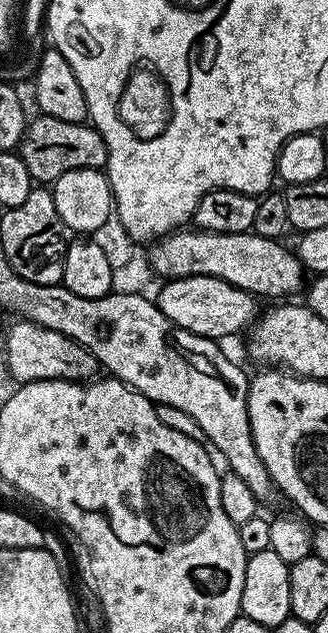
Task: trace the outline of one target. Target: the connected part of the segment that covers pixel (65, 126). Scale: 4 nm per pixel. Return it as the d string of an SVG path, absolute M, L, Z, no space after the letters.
M42 115L28 120L27 130L23 132L17 146L19 158L29 167L29 175L35 183L53 183L65 171L78 169L102 170L107 164L107 148L105 139L95 126L90 123L65 123L61 119L53 119Z

